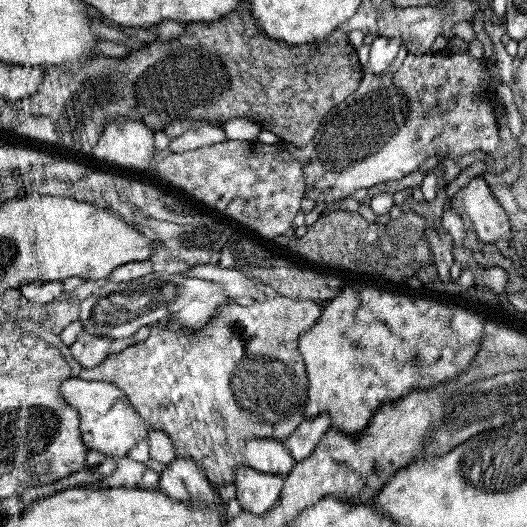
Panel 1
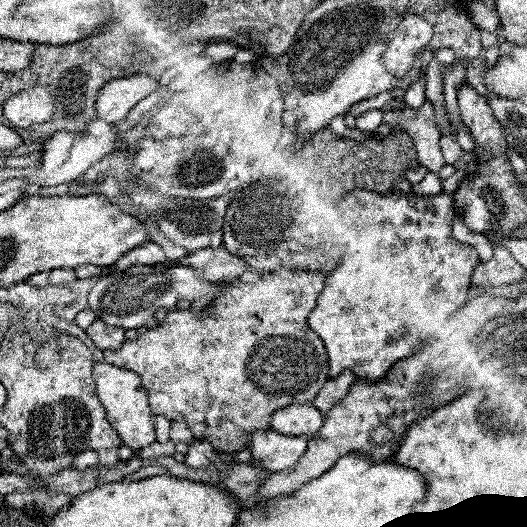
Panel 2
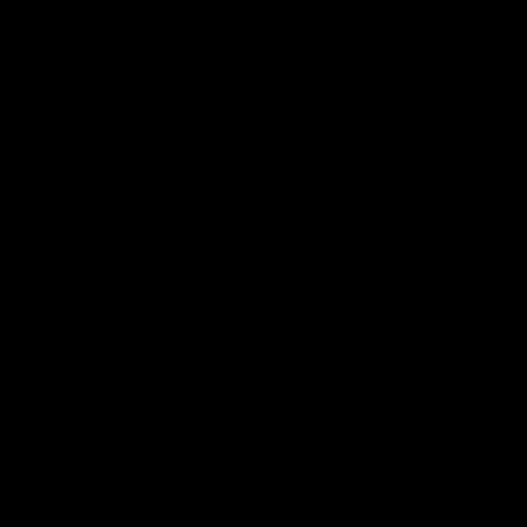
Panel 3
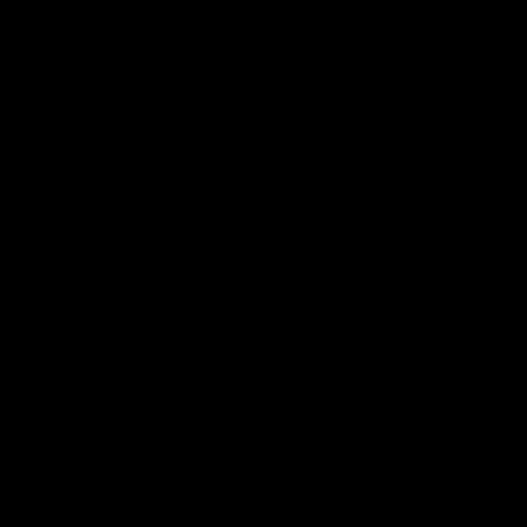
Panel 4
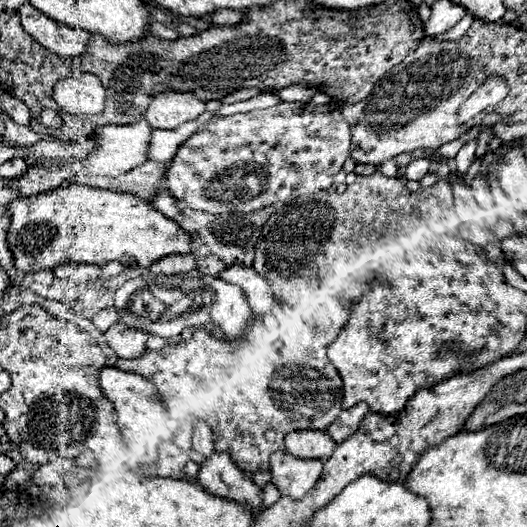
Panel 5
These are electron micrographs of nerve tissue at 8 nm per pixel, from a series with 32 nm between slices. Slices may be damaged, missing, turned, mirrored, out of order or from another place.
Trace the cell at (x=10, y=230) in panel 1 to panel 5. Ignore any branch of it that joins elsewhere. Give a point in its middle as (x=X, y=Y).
(x=82, y=224)

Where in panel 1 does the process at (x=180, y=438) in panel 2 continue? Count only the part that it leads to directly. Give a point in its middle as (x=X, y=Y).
(x=162, y=449)

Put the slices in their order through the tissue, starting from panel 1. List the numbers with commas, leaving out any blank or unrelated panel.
1, 5, 2

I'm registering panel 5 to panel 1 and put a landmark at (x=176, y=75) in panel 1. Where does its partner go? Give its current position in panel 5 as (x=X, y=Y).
(x=230, y=58)

